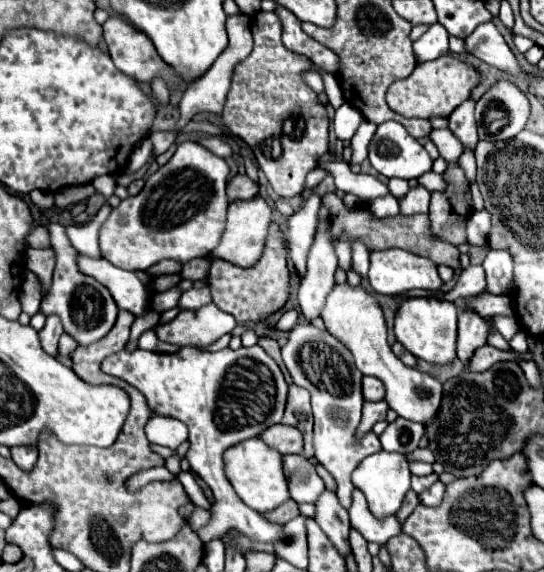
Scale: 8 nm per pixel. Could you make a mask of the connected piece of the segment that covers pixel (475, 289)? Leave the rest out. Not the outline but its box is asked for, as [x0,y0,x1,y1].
[445,264,487,302]

